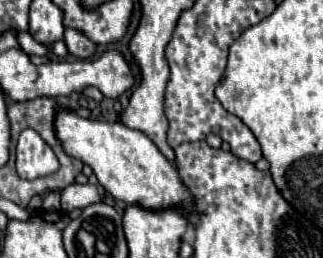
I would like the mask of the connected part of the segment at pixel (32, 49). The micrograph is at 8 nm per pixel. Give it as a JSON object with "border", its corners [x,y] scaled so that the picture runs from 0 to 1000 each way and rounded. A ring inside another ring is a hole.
{"border":[[[53,120],[53,159],[59,159],[59,174],[65,174],[65,190],[84,205],[84,213],[121,213],[121,221],[133,221],[133,213],[146,213],[146,182],[139,174],[127,174],[127,167],[115,167],[90,128],[77,128],[77,120]]]}

